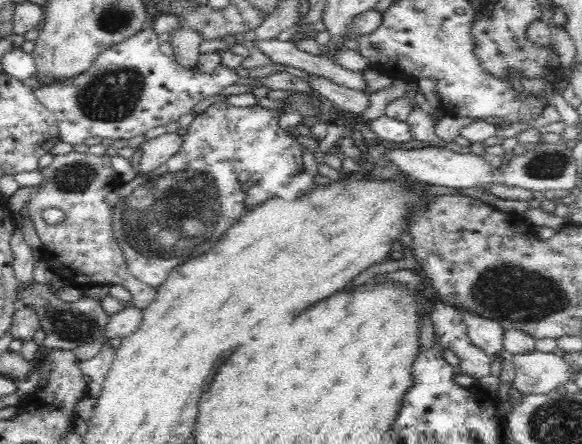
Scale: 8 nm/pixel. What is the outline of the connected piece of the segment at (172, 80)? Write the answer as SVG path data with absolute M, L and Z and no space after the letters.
M147 27L124 42L119 42L116 46L99 54L88 70L68 81L43 85L42 82L39 82L37 72L33 74L33 83L37 84L31 84L31 87L27 86L27 88L30 88L29 91L32 92L34 98L54 115L61 141L74 145L81 144L89 136L132 139L155 126L178 122L183 115L192 111L198 102L220 94L221 90L227 86L238 84L239 72L231 71L223 66L211 73L201 72L194 68L186 70L161 52L161 43L158 39L159 34Z

